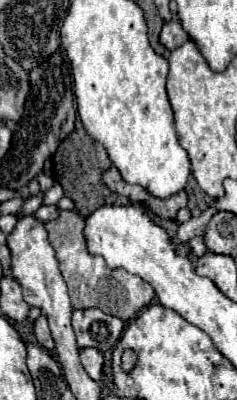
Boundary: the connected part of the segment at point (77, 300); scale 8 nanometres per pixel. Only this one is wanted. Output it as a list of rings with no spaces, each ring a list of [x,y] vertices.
[[[59,211],[59,217],[55,221],[47,221],[45,229],[49,235],[49,243],[59,259],[59,267],[69,287],[69,297],[75,309],[99,307],[107,315],[115,315],[123,321],[129,321],[135,319],[137,313],[153,301],[155,291],[147,281],[143,281],[137,275],[129,275],[125,269],[113,271],[107,267],[101,255],[91,255],[87,251],[85,235],[83,235],[85,221],[75,211]]]

